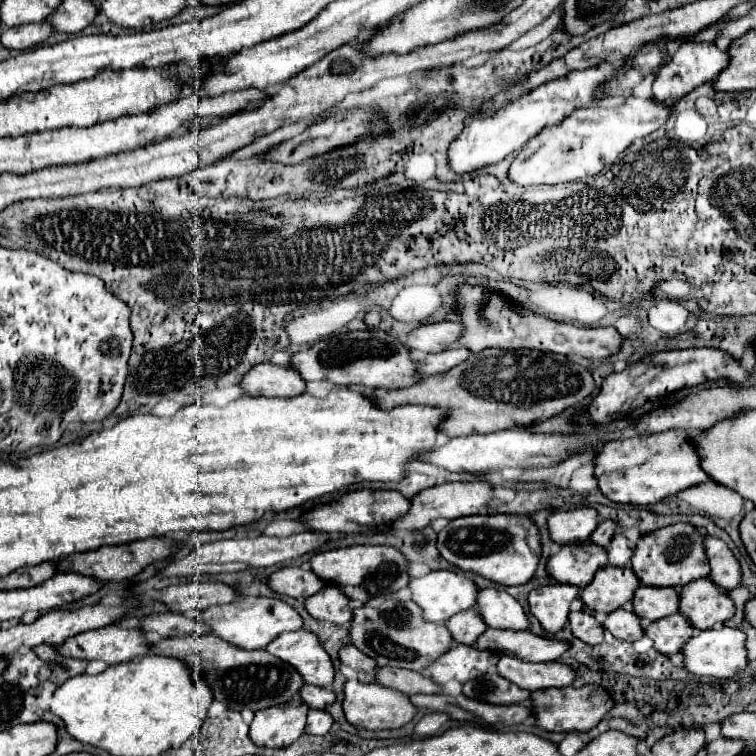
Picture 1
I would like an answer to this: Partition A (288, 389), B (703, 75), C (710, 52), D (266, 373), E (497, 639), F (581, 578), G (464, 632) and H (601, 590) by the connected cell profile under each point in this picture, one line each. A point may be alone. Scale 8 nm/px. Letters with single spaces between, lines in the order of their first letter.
A D
B C
E
F
G
H

